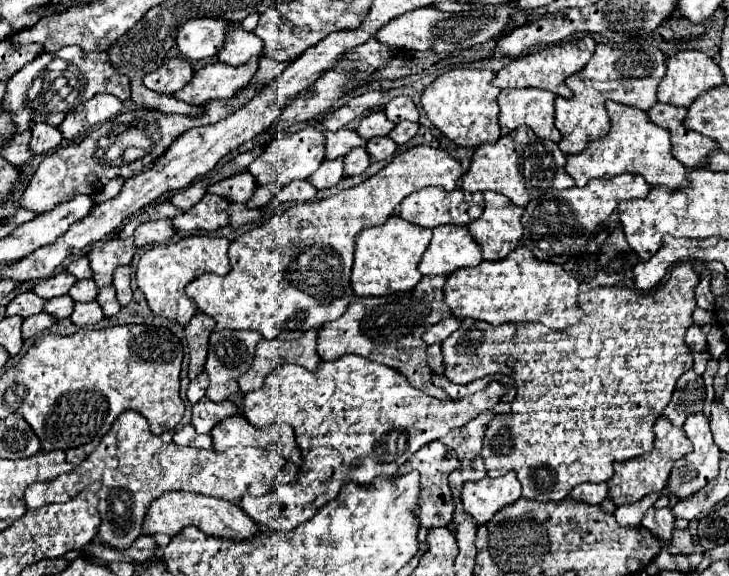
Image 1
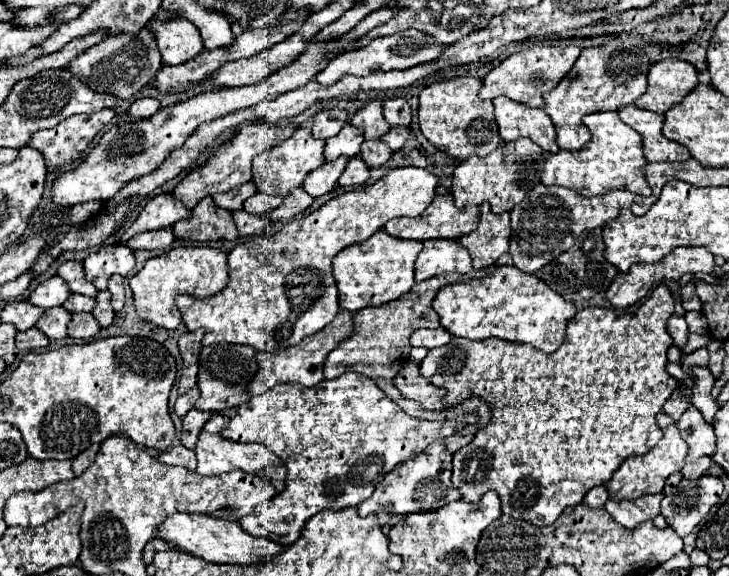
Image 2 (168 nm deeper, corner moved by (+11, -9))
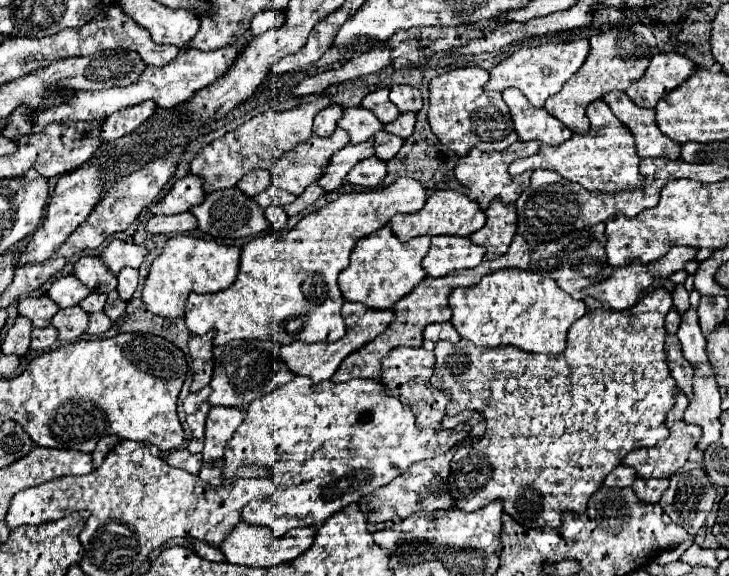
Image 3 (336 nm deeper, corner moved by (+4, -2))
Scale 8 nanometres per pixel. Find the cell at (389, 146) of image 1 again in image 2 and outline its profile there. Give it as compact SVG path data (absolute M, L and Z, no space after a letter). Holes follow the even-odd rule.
M366 140L360 152L360 158L370 166L370 168L378 168L382 164L386 164L392 156L392 150L388 150L388 146L382 140Z

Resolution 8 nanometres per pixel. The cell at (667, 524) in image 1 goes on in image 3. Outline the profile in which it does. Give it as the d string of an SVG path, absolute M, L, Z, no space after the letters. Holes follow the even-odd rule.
M635 479L631 485L639 501L647 503L659 503L661 495L667 491L667 479Z

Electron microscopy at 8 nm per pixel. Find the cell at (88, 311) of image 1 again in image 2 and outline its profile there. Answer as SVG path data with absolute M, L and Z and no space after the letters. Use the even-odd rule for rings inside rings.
M88 312L84 314L74 314L70 324L68 324L68 336L70 338L82 338L88 340L92 336L96 336L100 332L100 324L96 322L96 318Z

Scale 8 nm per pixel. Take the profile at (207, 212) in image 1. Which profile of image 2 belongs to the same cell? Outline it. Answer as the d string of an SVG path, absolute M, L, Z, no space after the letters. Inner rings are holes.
M212 196L200 200L190 218L176 222L174 232L178 238L188 238L194 242L216 242L216 240L236 240L240 238L238 228L234 226L232 212L218 208Z

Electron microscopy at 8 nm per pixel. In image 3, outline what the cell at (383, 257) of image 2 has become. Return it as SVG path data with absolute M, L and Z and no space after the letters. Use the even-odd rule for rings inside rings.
M387 225L373 235L359 239L351 251L349 267L339 273L339 287L343 297L347 301L363 303L371 309L391 309L395 301L411 293L425 279L427 273L421 267L421 259L427 255L427 251L429 237L419 237L403 243Z

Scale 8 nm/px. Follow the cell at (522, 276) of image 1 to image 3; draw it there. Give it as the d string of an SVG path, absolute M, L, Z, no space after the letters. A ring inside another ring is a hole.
M499 269L489 273L477 283L477 287L457 287L449 295L449 307L453 311L451 323L463 339L469 339L481 347L513 345L531 353L561 353L565 349L565 337L569 327L587 313L587 307L581 299L559 289L559 285L545 275L537 275L529 269Z

